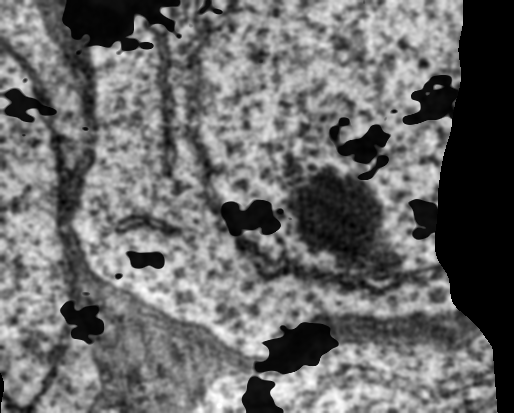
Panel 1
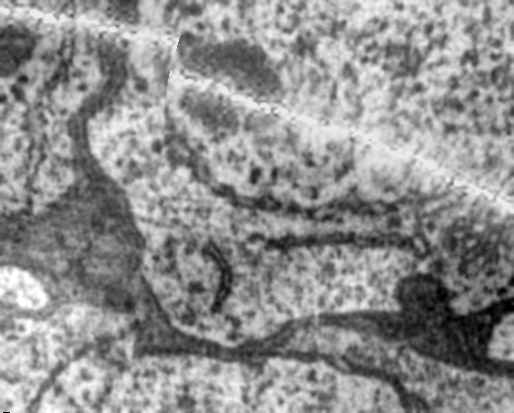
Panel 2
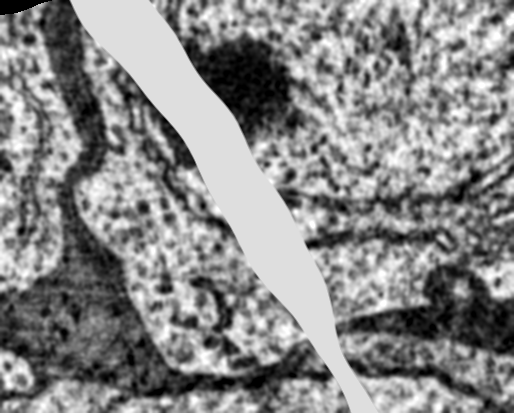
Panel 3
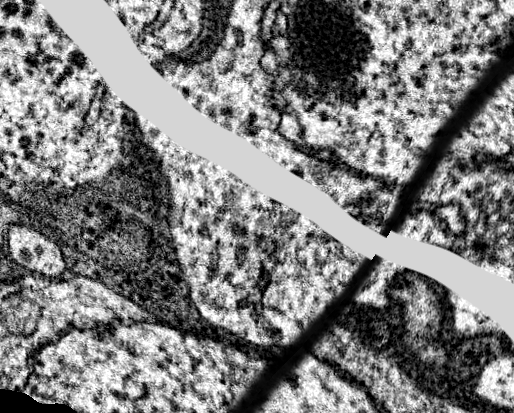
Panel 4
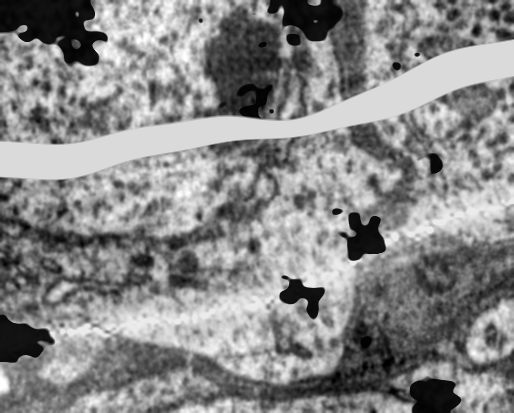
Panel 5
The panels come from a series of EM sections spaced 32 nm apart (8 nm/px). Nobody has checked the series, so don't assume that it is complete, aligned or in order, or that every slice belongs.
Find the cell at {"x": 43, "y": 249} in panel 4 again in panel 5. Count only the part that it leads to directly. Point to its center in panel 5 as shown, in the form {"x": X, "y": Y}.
{"x": 490, "y": 339}

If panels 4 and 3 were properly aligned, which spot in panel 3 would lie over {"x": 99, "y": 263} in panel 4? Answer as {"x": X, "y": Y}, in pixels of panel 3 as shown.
{"x": 68, "y": 360}

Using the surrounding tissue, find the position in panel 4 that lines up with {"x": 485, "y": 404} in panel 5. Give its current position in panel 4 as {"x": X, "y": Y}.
{"x": 41, "y": 310}

